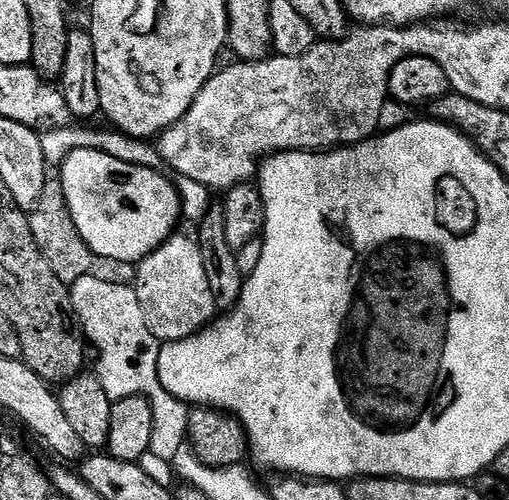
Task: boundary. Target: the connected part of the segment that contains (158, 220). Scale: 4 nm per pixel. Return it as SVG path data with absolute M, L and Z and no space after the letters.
M77 149L72 155L61 158L60 180L72 223L95 258L106 261L142 261L156 251L174 232L174 224L180 221L178 190L172 181L161 177L157 168L133 166L114 159L98 149Z

